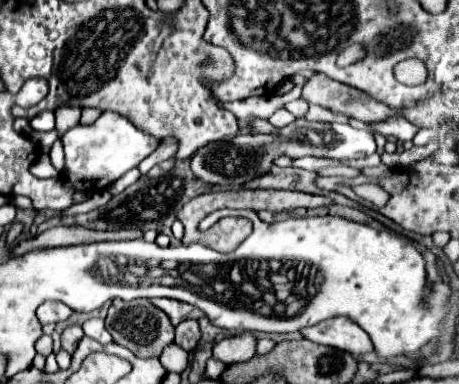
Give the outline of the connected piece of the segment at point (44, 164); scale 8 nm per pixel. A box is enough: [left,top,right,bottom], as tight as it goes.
[30,154,58,179]

